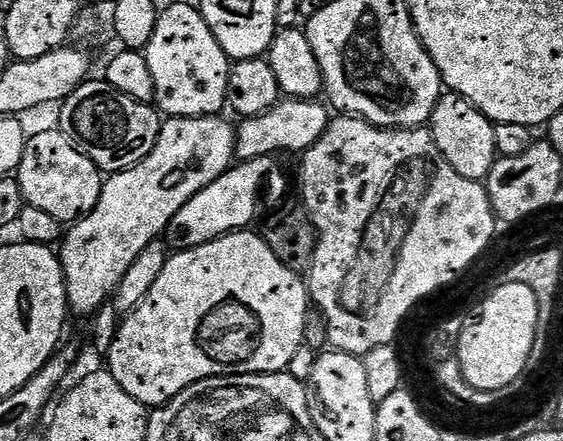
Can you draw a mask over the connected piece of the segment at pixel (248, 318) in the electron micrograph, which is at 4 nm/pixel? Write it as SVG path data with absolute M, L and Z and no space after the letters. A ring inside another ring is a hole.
M252 233L224 234L193 250L173 253L168 259L166 268L162 268L162 272L158 275L154 288L150 288L150 292L146 292L146 300L142 300L142 304L138 304L136 311L127 315L119 323L112 347L106 355L106 361L108 361L106 369L114 376L114 380L118 380L118 384L122 384L122 388L127 394L134 396L134 400L138 400L146 407L155 408L166 405L171 398L178 396L178 392L182 392L186 388L190 388L190 384L202 380L210 380L218 376L234 376L235 374L278 374L287 371L290 360L294 360L294 352L298 352L298 348L305 345L306 342L304 325L308 322L310 295L305 279L297 271L286 268L286 264L282 264L282 260L278 260L278 256L274 256L274 252L266 245L259 233Z

